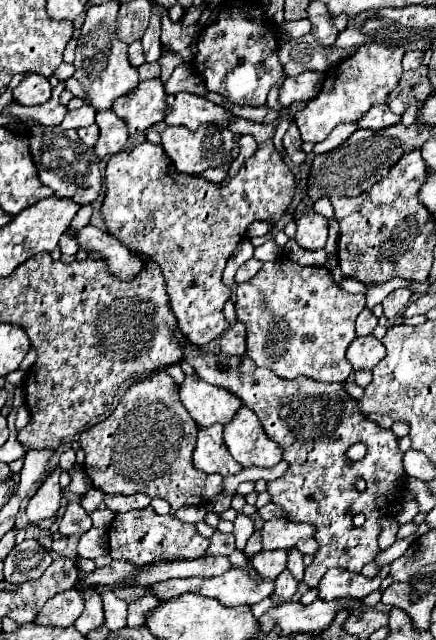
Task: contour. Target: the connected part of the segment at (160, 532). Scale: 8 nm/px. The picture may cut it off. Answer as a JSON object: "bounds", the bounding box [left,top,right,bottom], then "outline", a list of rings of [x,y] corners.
{"bounds":[108,506,210,566],"outline":[[[148,506],[142,510],[116,514],[108,528],[108,544],[110,544],[110,556],[114,560],[126,560],[126,562],[136,562],[138,566],[144,566],[148,562],[162,562],[162,560],[204,558],[210,546],[210,540],[202,538],[194,524],[180,522],[172,514],[160,516],[154,512],[152,506]]]}

